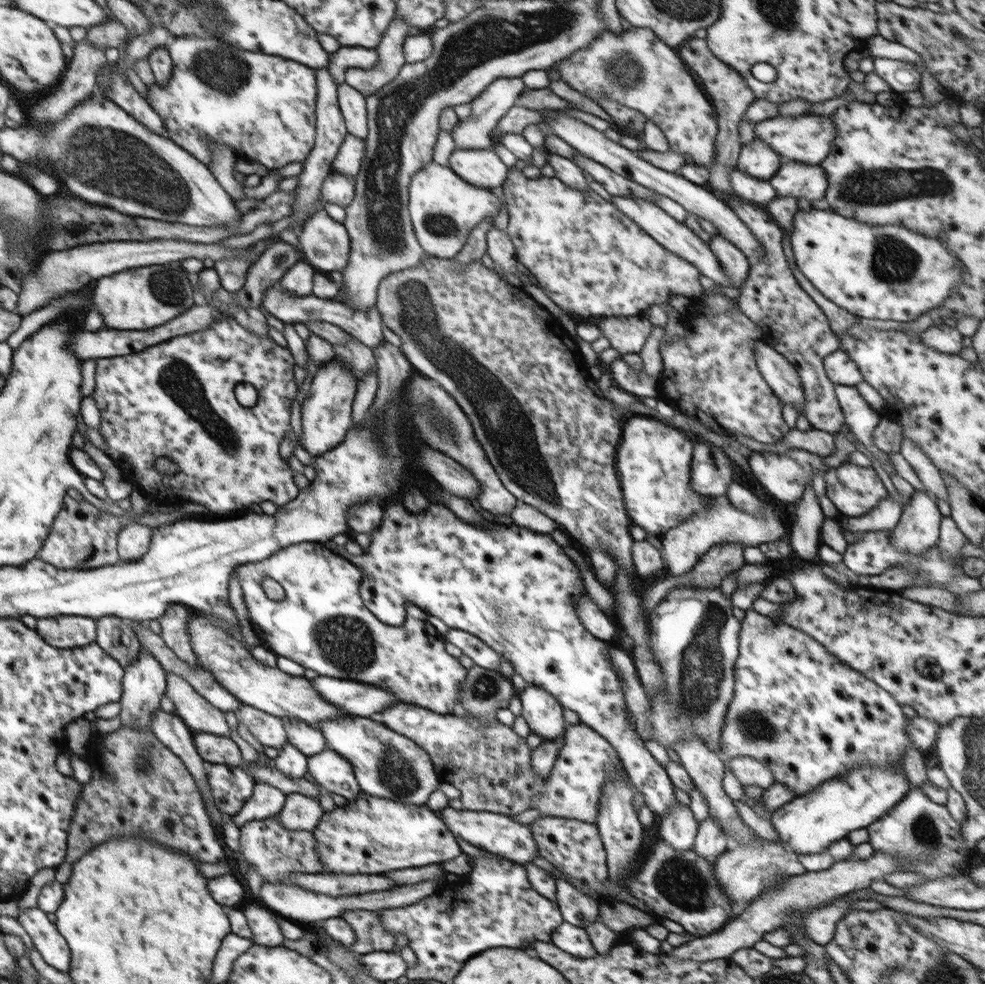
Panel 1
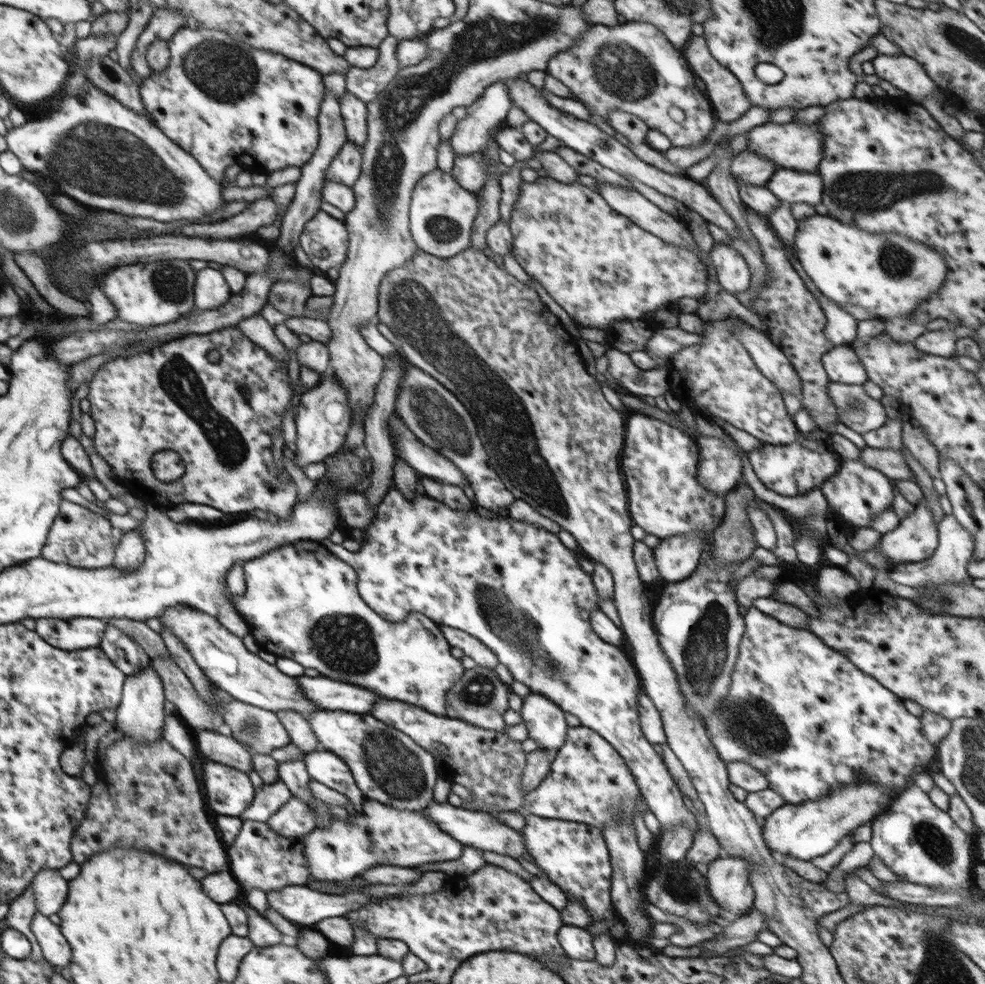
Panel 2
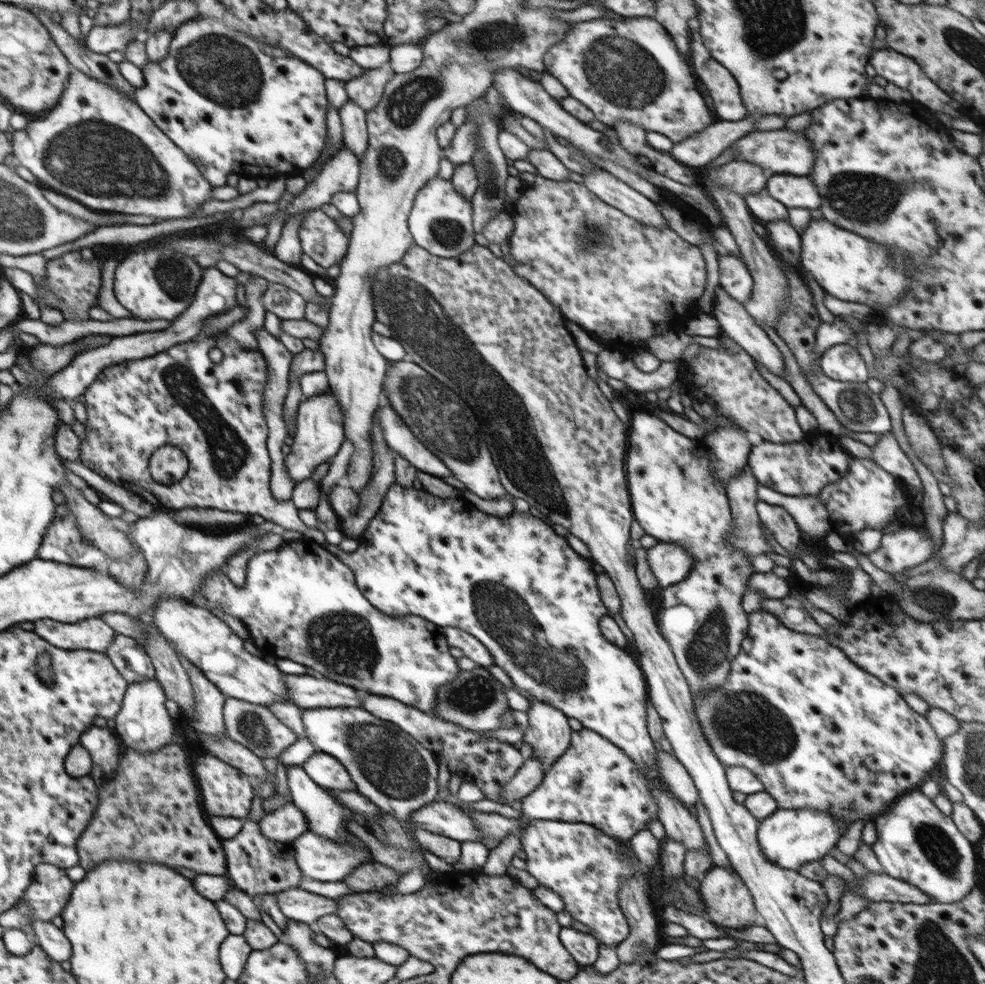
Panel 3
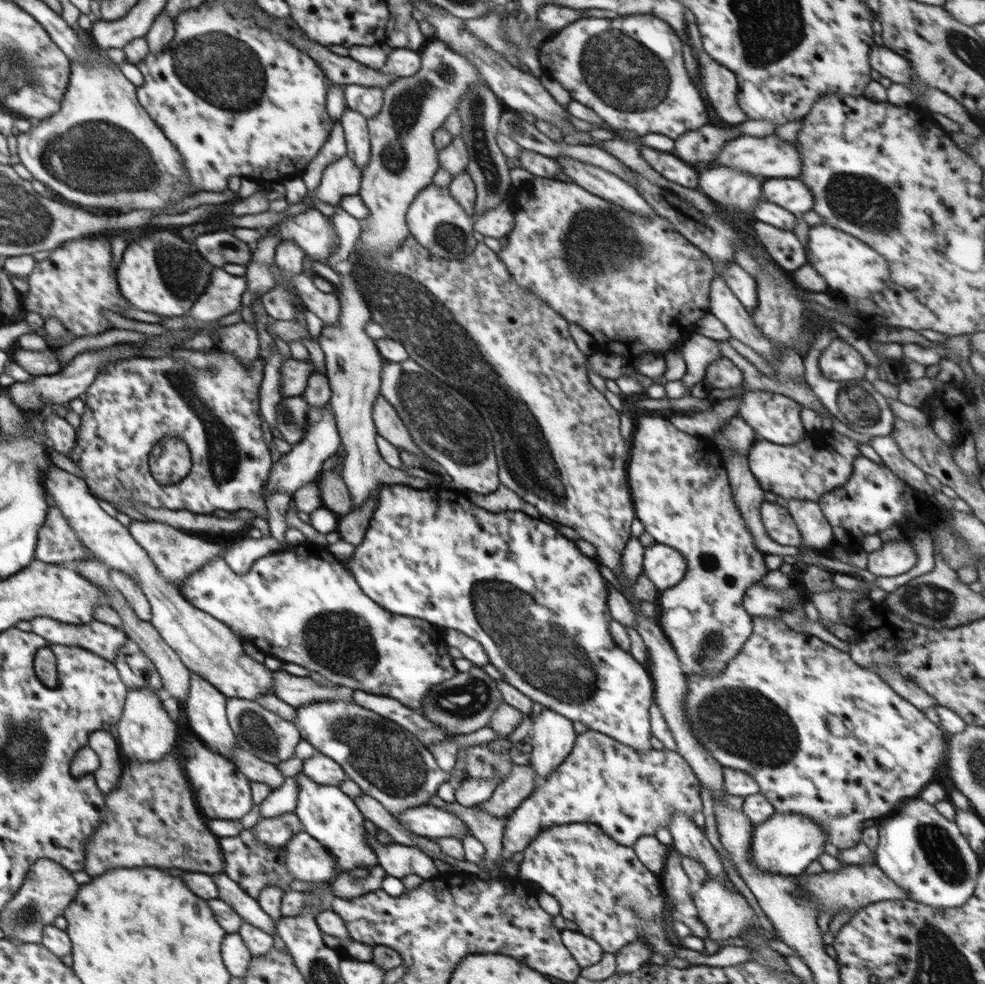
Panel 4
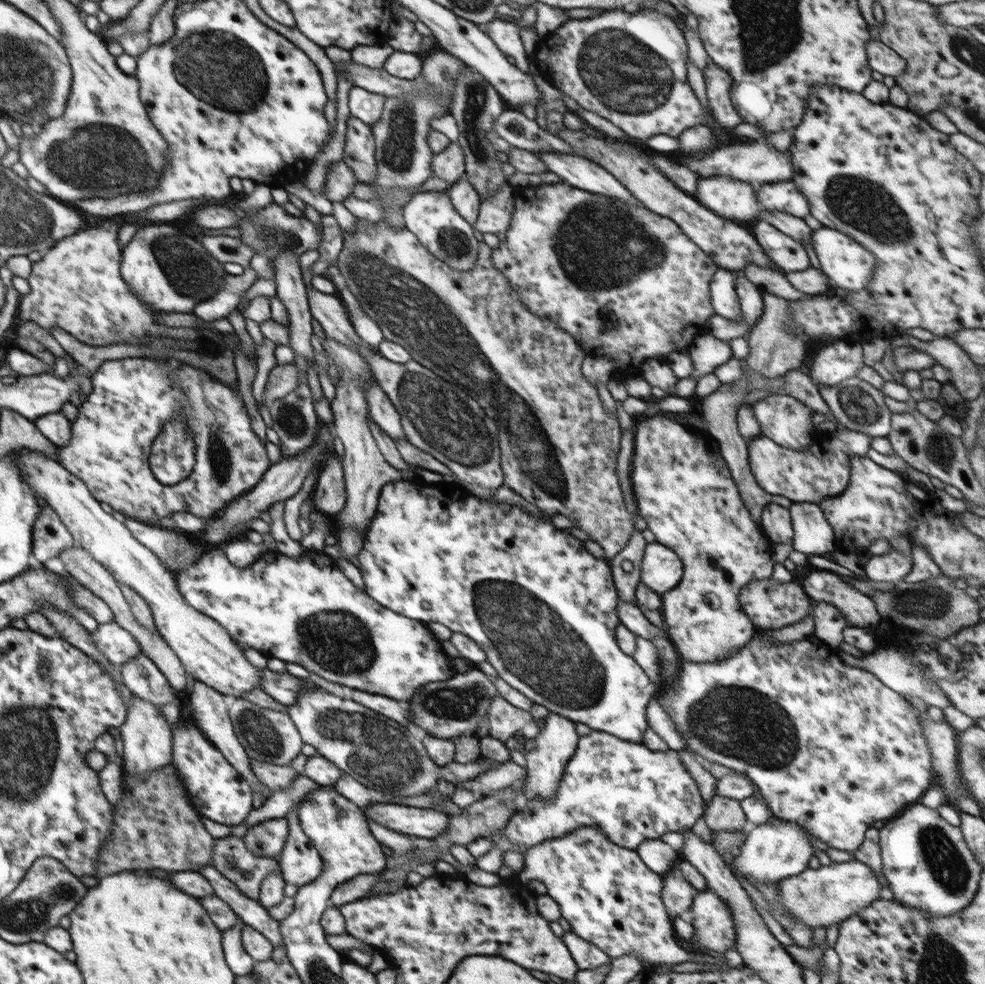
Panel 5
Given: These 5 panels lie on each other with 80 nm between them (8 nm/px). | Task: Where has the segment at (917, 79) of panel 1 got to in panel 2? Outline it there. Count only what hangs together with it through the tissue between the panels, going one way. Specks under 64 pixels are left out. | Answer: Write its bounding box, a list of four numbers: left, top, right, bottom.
[871,55,936,103]

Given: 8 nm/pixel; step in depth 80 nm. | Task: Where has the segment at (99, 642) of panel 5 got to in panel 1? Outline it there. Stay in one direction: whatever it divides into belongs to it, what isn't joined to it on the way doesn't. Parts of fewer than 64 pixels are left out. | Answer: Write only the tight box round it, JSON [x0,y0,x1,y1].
[35,616,97,649]

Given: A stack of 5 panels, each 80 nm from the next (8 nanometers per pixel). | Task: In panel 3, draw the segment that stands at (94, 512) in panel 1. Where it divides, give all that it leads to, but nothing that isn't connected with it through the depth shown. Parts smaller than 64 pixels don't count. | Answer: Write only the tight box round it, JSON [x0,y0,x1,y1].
[37,503,106,568]

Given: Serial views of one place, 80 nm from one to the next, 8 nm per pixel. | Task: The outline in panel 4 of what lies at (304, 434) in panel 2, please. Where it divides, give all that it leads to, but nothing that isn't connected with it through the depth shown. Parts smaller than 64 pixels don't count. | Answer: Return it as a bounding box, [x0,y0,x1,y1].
[264,406,342,497]

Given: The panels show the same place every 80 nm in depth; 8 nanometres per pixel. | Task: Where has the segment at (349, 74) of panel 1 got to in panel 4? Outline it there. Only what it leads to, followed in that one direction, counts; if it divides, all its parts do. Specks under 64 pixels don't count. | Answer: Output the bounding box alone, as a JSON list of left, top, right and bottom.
[345,85,384,118]

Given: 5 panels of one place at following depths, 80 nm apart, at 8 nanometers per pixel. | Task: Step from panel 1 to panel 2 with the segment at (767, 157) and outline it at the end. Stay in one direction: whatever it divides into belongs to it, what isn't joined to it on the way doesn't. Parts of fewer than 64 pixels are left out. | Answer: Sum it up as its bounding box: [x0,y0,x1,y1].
[731,150,778,186]

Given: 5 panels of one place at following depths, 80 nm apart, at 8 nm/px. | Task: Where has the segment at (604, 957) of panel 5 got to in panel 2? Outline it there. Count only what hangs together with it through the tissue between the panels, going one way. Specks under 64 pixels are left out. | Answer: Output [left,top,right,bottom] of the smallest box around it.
[557,925,595,960]

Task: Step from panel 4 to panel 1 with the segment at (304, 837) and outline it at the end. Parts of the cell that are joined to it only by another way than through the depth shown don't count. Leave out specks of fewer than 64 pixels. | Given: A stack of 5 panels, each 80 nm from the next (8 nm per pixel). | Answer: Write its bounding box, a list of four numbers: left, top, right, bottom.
[313,791,463,874]

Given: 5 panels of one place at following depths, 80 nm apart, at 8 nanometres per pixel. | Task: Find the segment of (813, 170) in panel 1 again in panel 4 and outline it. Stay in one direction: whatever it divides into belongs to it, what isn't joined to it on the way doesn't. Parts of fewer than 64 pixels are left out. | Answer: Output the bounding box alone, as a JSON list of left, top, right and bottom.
[762,177,814,215]

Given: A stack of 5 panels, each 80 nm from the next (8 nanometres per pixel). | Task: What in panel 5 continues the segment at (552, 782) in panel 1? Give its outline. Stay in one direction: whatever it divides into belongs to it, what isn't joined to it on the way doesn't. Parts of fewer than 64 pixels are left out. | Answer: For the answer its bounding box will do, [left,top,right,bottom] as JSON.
[502,730,706,851]

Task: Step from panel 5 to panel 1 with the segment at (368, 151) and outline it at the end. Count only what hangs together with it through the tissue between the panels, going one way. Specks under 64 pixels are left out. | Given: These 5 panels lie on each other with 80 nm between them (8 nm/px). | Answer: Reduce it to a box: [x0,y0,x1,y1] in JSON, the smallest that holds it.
[338,84,368,141]

